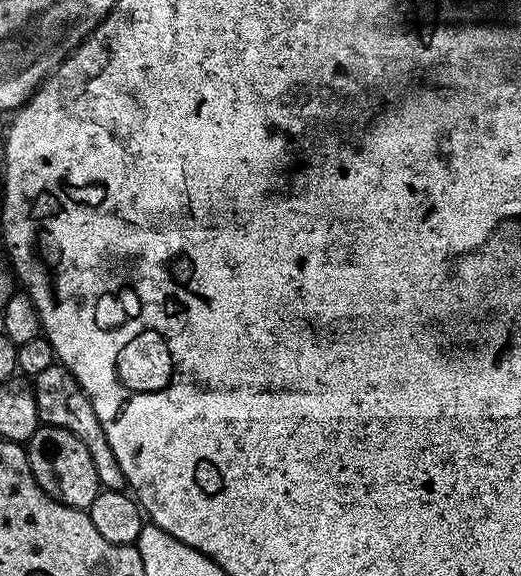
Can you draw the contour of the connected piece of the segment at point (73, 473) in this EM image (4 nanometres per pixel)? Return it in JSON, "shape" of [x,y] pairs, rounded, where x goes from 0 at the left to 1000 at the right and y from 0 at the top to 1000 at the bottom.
{"shape":[[[77,738],[63,757],[48,769],[56,813],[71,833],[75,845],[102,868],[125,875],[132,882],[169,885],[194,856],[186,813],[179,813],[179,792],[171,792],[171,778],[140,757],[140,750],[125,750],[125,743]]]}

